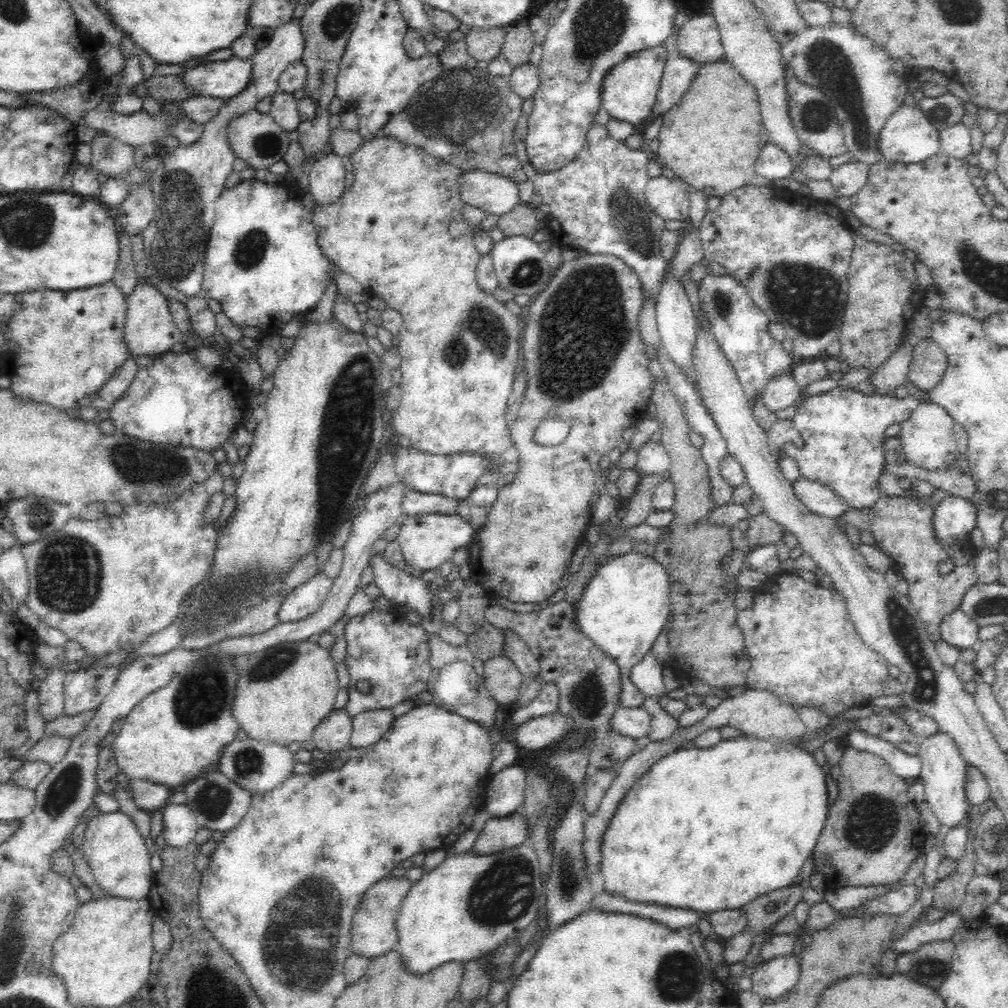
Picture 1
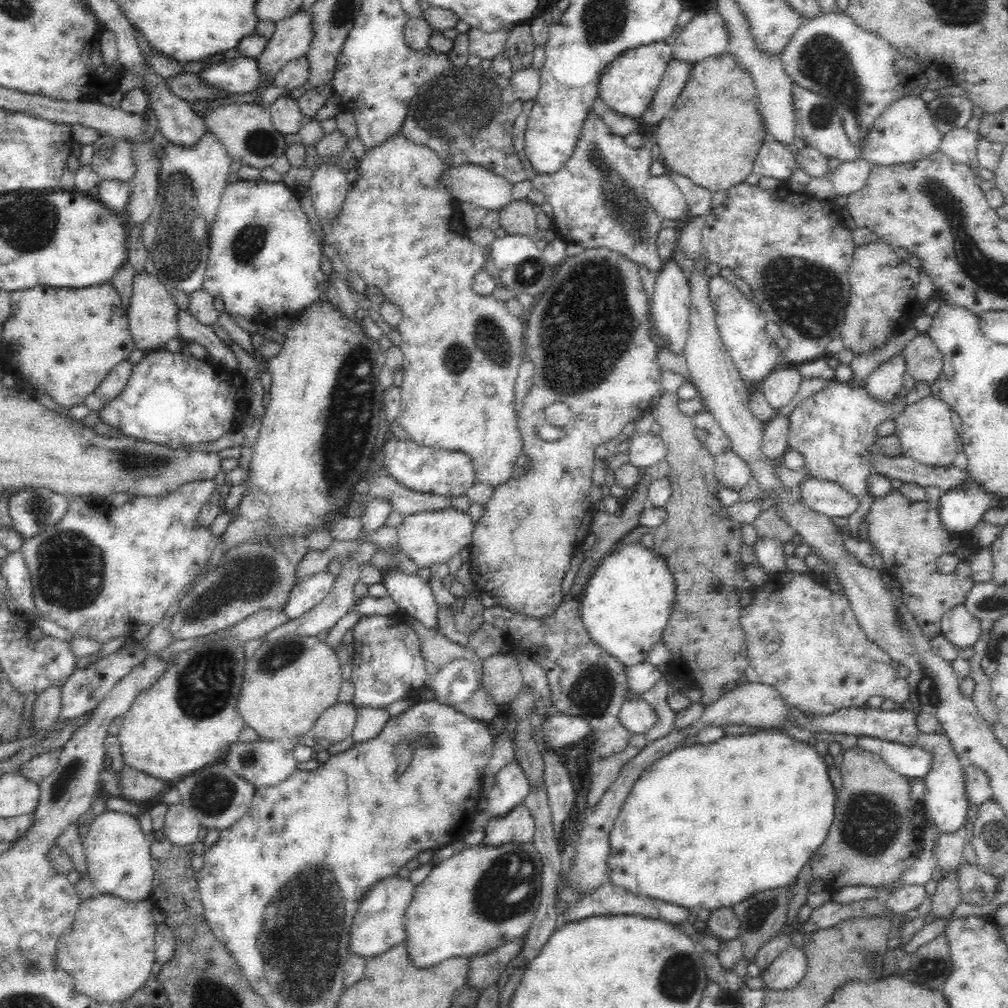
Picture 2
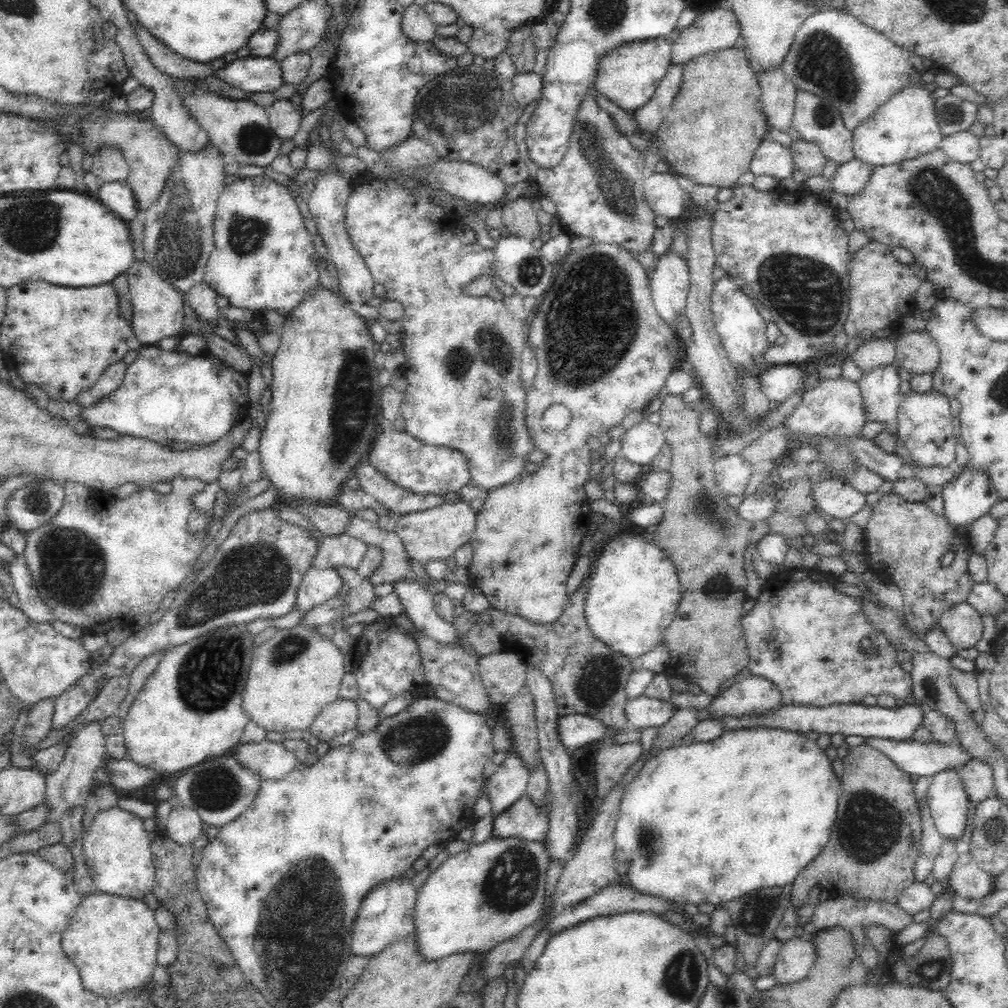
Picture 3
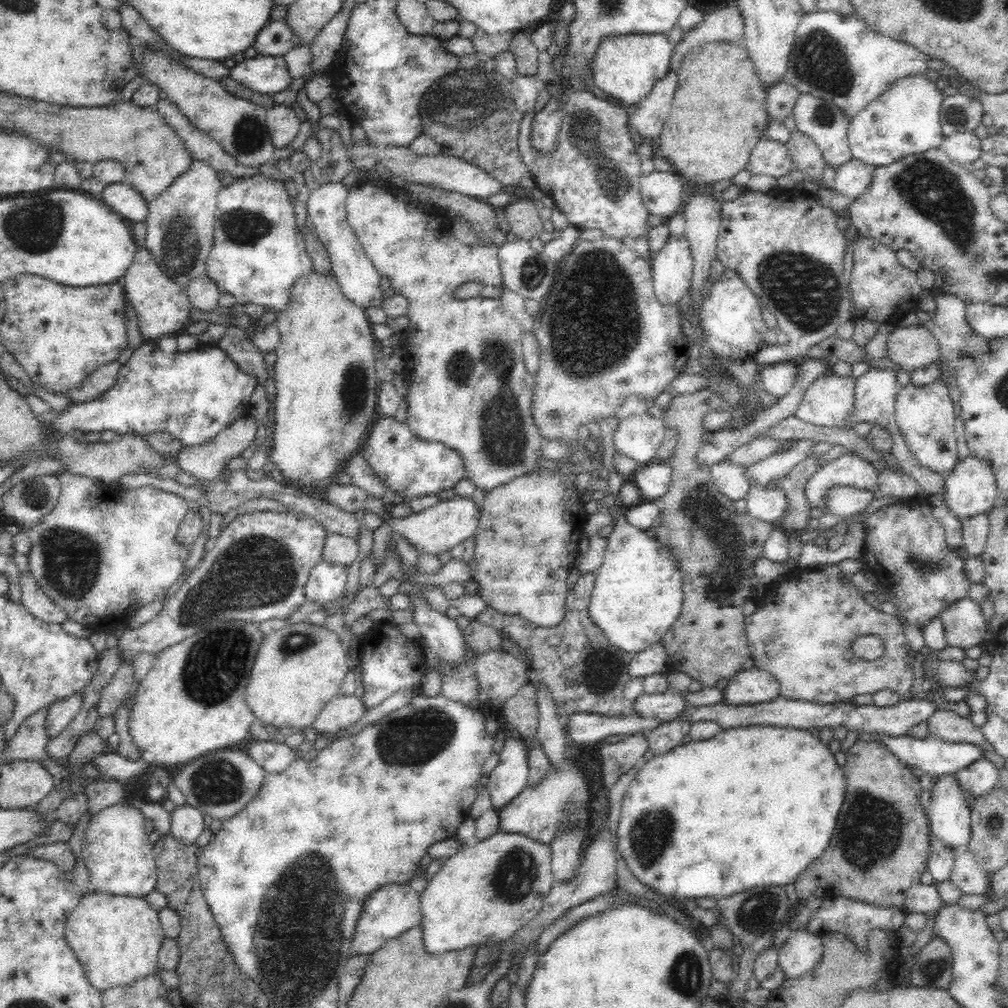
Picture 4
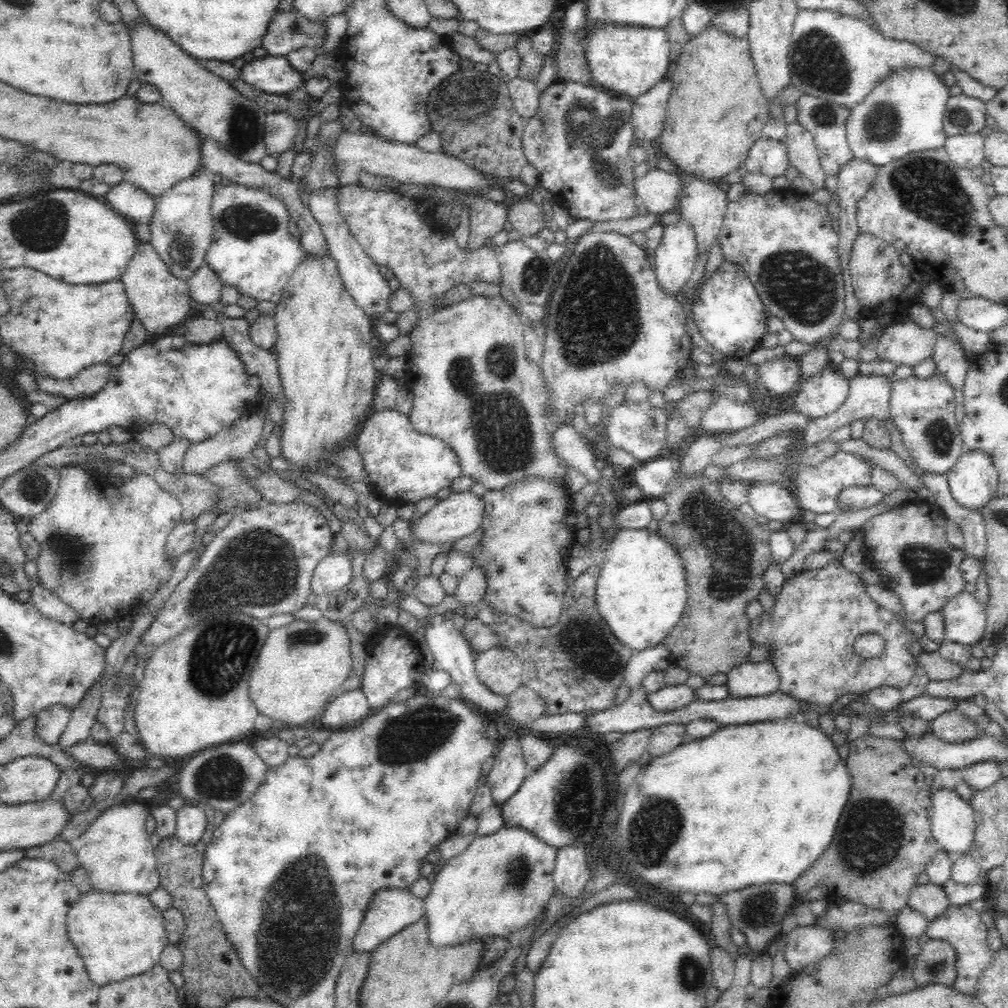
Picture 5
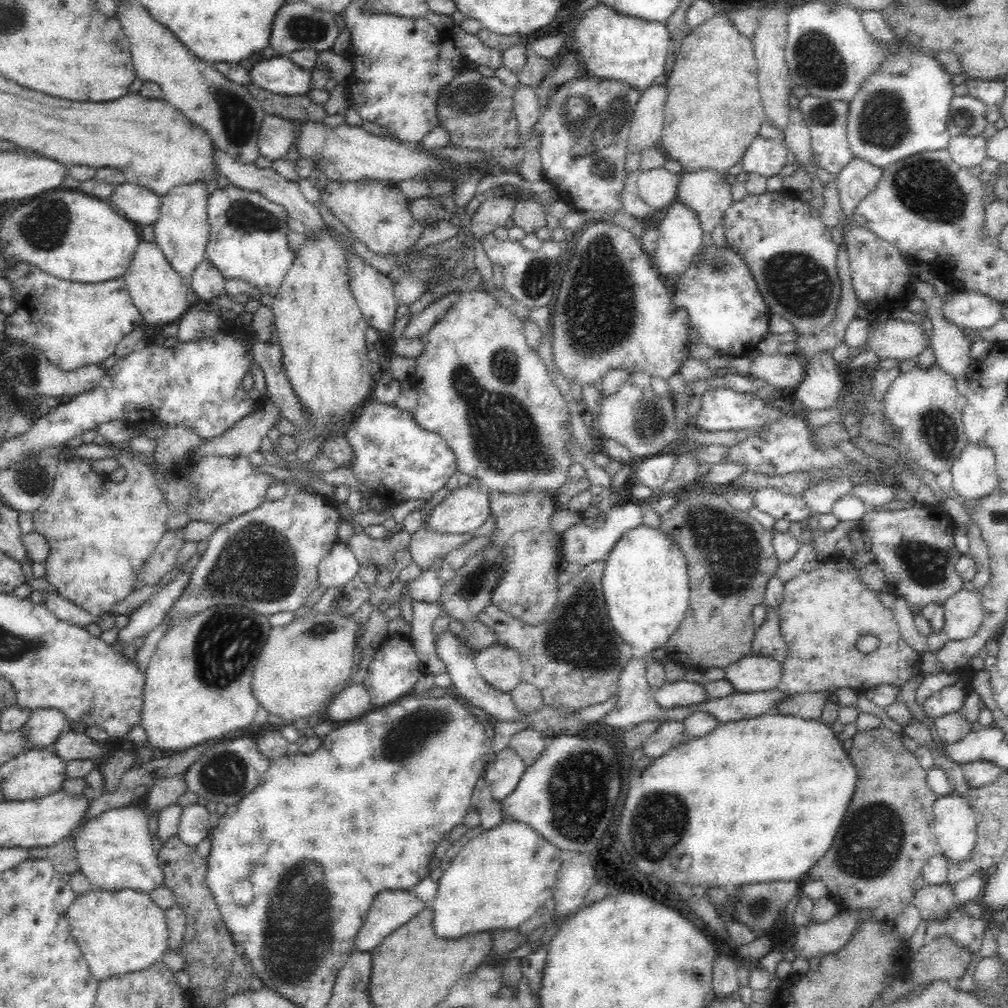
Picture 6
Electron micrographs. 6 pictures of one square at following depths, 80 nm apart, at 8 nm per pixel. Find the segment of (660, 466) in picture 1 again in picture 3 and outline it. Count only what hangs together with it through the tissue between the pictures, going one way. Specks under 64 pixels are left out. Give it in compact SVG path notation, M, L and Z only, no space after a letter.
M644 418L624 432L620 456L646 468L665 444L662 429L654 419Z

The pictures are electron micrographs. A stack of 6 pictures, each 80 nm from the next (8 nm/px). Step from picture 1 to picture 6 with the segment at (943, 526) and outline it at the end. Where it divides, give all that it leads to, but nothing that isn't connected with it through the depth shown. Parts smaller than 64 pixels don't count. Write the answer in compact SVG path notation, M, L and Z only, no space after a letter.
M967 444L949 470L951 488L960 500L984 499L998 488L995 456L990 447Z

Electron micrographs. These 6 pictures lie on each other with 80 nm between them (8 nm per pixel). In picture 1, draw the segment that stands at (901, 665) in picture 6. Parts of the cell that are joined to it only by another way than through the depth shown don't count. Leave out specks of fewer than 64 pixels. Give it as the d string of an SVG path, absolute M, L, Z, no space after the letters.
M784 572L774 582L764 584L760 594L756 592L754 604L737 610L736 617L751 663L746 682L750 689L770 692L794 708L807 706L821 710L831 718L852 707L871 705L880 696L903 696L904 685L888 673L886 659L862 643L842 594L834 588L824 589L817 582L806 582L795 572Z

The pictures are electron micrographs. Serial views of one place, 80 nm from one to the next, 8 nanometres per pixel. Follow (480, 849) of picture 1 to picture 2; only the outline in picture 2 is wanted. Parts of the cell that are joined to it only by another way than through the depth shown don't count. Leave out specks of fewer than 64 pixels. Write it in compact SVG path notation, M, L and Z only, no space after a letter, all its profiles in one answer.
M524 804L518 805L508 814L491 817L484 828L484 834L480 844L484 847L531 842L534 837L534 819Z

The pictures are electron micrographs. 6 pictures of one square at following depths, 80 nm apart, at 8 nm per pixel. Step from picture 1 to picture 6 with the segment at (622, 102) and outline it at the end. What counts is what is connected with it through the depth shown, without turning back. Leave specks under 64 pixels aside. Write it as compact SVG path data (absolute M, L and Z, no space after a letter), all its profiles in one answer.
M597 5L586 12L584 19L571 32L576 38L577 57L589 77L600 81L618 81L642 92L664 75L664 61L670 46L666 23L644 21Z

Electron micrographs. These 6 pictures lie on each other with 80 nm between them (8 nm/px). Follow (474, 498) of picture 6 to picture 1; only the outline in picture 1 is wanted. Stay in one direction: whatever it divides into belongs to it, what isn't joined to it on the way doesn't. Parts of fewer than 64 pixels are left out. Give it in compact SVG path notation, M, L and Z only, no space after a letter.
M429 515L407 516L404 518L397 538L400 543L404 561L422 572L437 571L438 568L453 558L460 546L470 544L476 531L460 515Z

